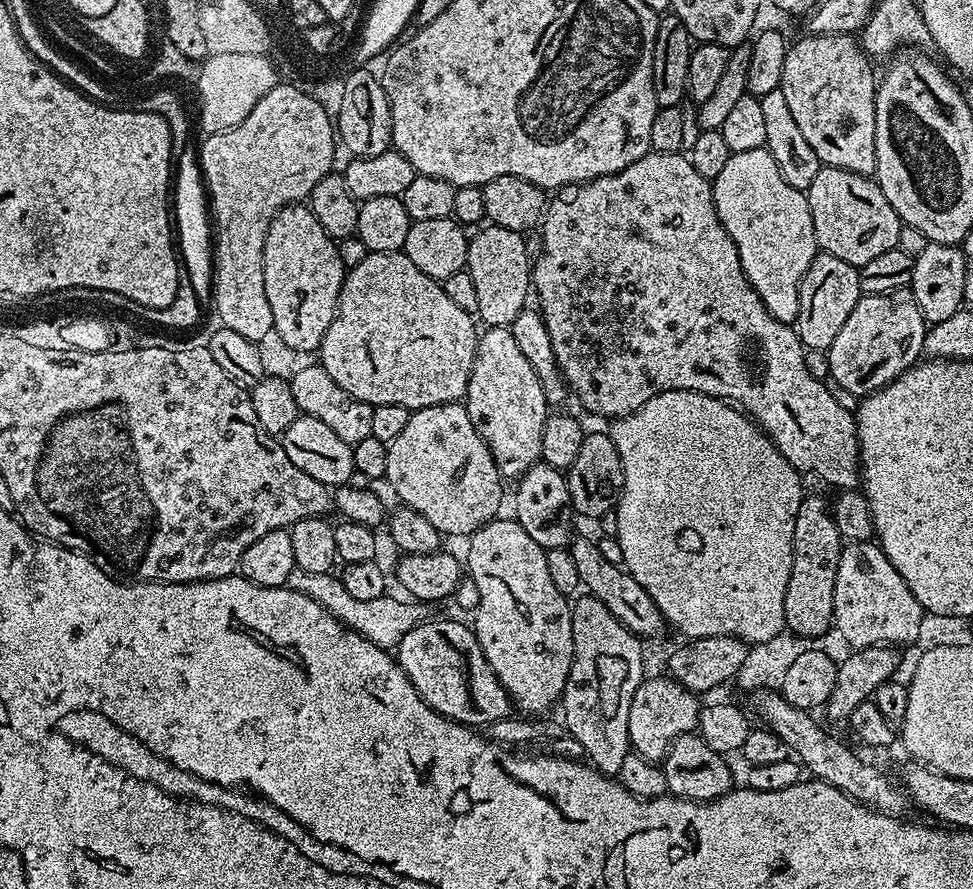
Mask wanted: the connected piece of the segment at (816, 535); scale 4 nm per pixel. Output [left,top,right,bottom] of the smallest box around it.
[784,495,842,636]

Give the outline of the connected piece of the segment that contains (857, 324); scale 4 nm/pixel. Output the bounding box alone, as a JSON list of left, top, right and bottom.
[826,288,926,398]

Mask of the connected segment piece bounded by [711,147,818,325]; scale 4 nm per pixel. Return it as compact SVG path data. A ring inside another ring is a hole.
M765 147L732 153L711 186L716 213L738 246L746 278L778 322L795 325L800 283L818 251L807 195L782 178Z

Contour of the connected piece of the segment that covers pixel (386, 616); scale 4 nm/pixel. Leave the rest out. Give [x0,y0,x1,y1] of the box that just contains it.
[287,567,426,646]

